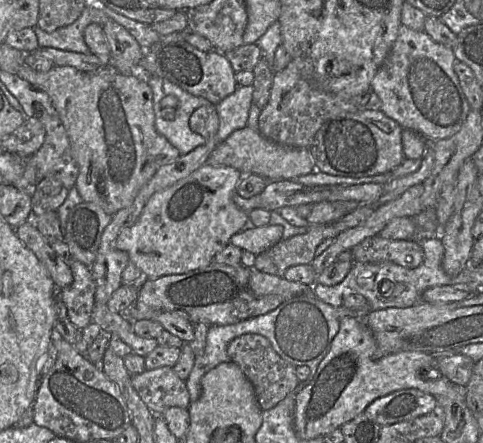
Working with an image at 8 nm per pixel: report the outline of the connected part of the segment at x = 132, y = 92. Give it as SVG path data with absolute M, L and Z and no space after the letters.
M26 63L18 68L17 75L50 96L65 127L72 154L78 164L79 174L75 188L83 201L100 206L111 216L130 206L140 188L158 169L175 162L181 155L155 128L153 96L146 76L125 75L115 69L81 71L69 66L54 66L48 72L39 72L31 69Z

